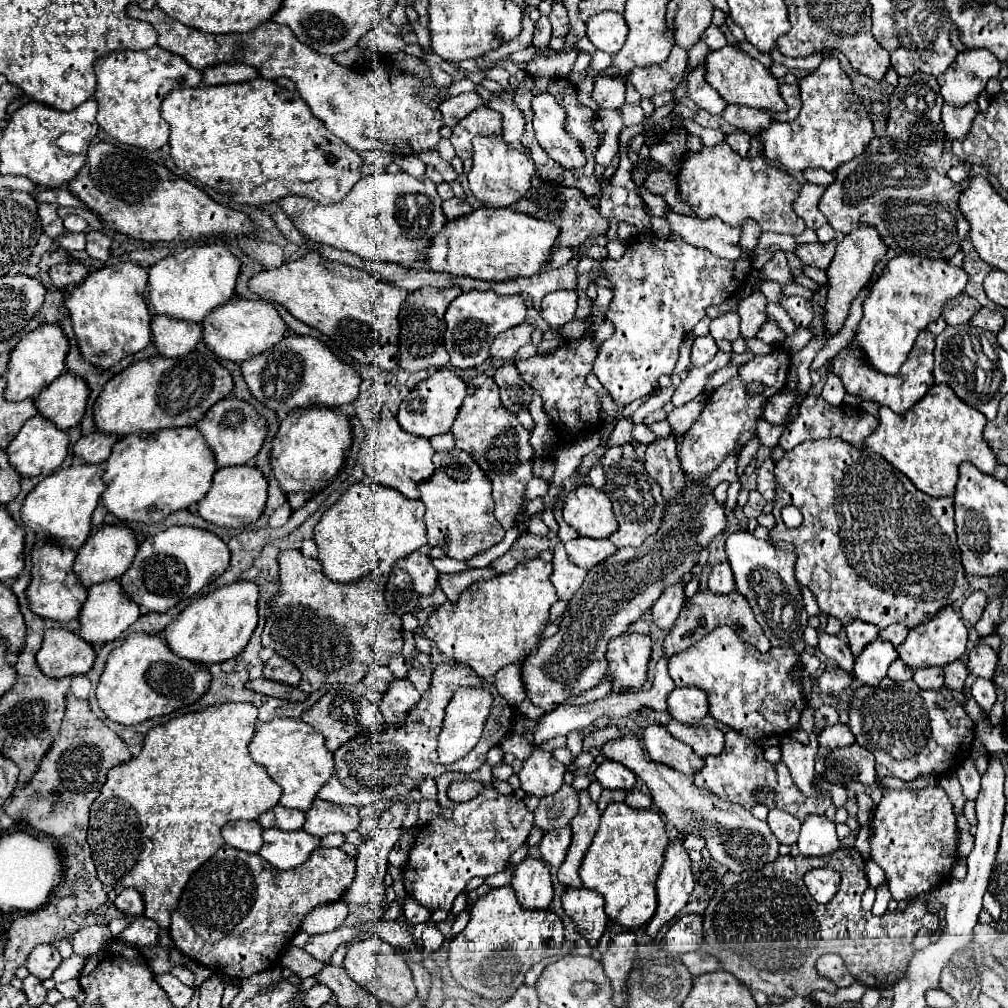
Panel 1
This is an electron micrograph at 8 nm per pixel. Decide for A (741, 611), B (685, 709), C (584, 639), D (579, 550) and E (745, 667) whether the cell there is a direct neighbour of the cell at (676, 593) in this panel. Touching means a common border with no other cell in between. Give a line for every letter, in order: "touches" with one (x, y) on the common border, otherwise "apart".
A: touches (678, 614)
B: apart
C: touches (663, 591)
D: apart
E: apart

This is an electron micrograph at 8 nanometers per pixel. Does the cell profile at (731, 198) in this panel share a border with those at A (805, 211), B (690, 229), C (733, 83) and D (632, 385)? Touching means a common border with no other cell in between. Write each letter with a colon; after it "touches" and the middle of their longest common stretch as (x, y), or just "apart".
A: touches (794, 210)
B: touches (719, 218)
C: apart
D: touches (752, 219)

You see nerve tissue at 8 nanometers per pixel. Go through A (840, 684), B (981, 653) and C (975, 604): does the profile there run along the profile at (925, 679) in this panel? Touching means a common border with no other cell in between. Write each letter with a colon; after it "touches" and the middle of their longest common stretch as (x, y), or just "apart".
A: apart
B: apart
C: apart

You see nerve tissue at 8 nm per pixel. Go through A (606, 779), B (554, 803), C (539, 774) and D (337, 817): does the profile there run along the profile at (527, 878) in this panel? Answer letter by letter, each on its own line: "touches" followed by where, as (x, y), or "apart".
A: apart
B: apart
C: apart
D: apart

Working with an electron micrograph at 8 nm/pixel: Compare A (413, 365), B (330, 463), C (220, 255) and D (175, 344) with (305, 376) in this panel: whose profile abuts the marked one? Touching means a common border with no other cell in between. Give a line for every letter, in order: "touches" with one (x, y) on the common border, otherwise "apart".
A: apart
B: touches (309, 407)
C: apart
D: apart

